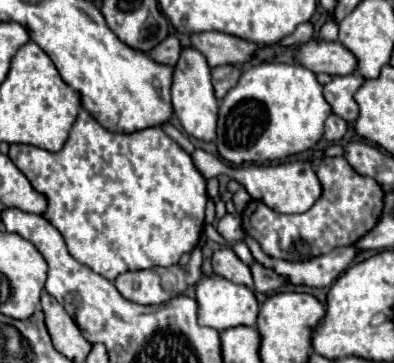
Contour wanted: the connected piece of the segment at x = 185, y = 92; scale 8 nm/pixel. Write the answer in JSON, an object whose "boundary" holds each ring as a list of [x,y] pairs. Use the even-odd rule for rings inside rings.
{"boundary":[[[182,48],[180,60],[174,66],[172,76],[172,106],[174,114],[184,126],[184,130],[198,138],[198,140],[214,140],[216,138],[216,116],[218,116],[218,102],[214,98],[212,80],[210,80],[210,66],[206,64],[206,58],[196,48]]]}

